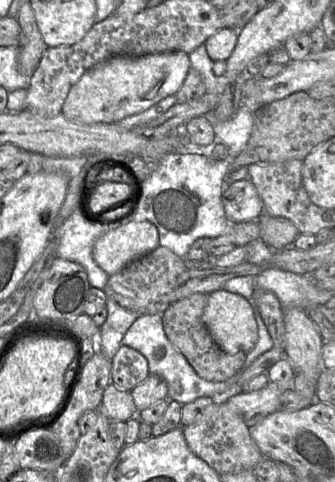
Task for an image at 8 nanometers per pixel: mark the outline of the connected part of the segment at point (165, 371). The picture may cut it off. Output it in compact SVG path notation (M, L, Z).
M140 315L127 330L122 344L131 347L145 356L150 374L164 378L168 385L168 399L182 405L191 403L200 397L211 397L216 402L226 402L230 397L242 392L238 384L238 375L223 382L209 382L201 378L190 365L186 357L170 342L163 328L162 315Z

